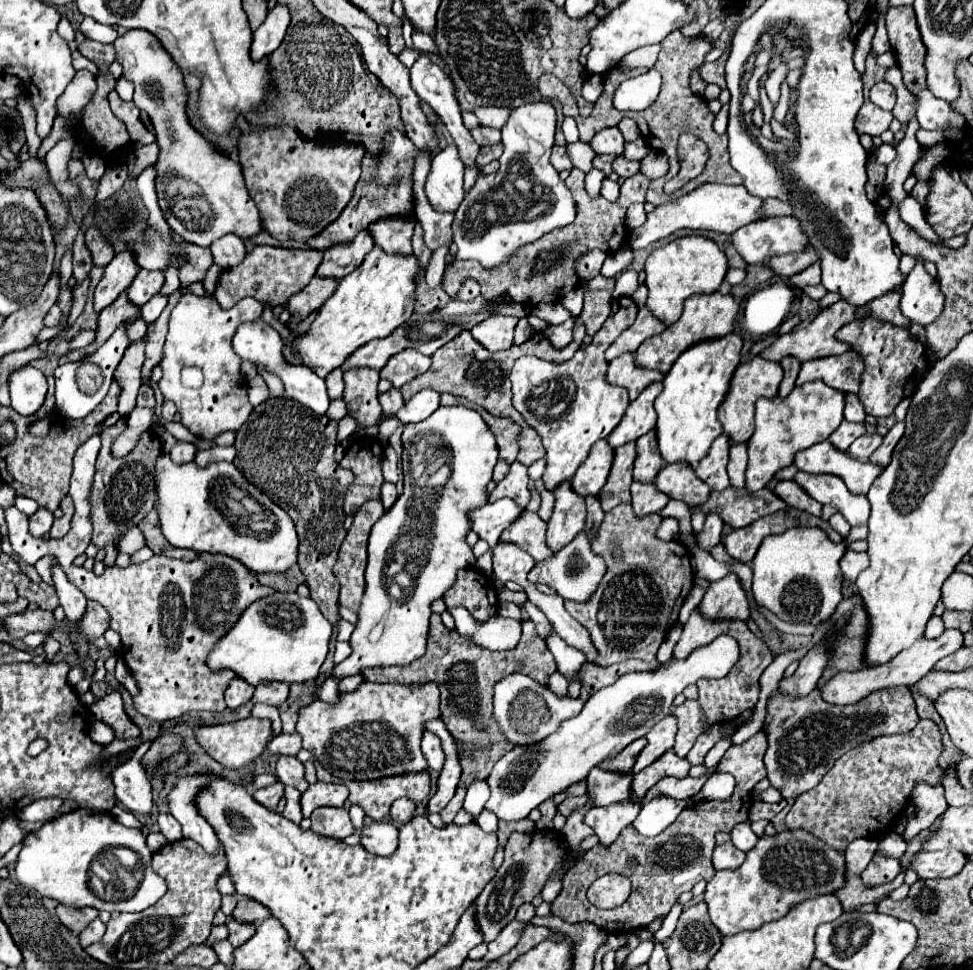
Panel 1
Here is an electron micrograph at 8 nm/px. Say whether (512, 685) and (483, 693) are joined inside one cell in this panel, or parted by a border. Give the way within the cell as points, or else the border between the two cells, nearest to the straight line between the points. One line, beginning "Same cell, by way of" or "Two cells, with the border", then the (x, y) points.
Two cells, with the border (512, 742), (509, 742), (509, 739), (499, 728), (498, 722), (494, 717), (495, 684), (511, 674), (521, 673), (530, 676), (539, 684), (547, 685)

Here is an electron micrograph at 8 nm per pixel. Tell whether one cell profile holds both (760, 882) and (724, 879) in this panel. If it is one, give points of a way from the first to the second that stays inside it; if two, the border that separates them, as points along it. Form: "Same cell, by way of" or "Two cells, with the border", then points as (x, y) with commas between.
Same cell, by way of (729, 888)

